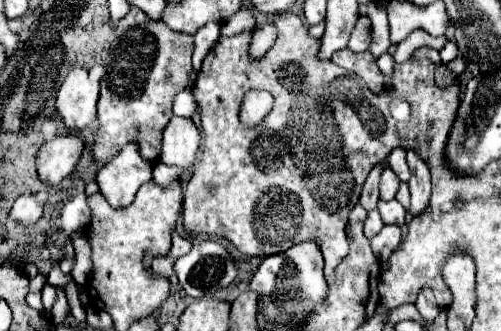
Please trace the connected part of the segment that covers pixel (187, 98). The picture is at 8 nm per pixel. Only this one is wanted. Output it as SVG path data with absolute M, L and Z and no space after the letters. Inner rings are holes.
M182 90L174 100L174 114L192 118L196 114L196 100L190 90Z

